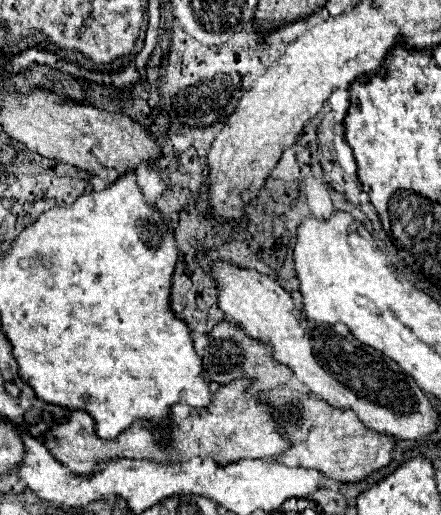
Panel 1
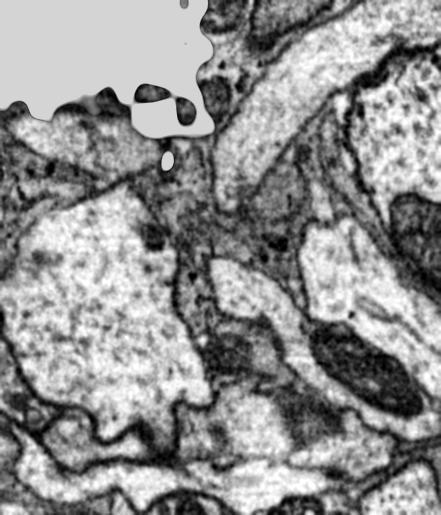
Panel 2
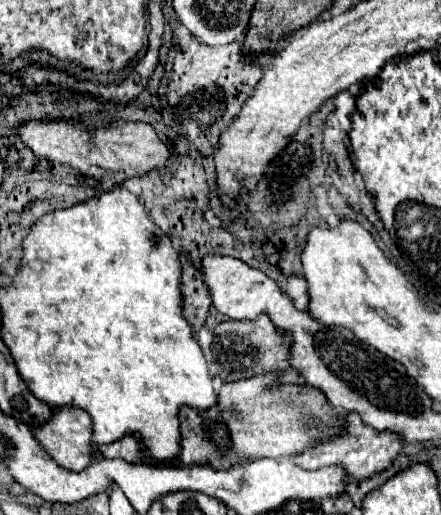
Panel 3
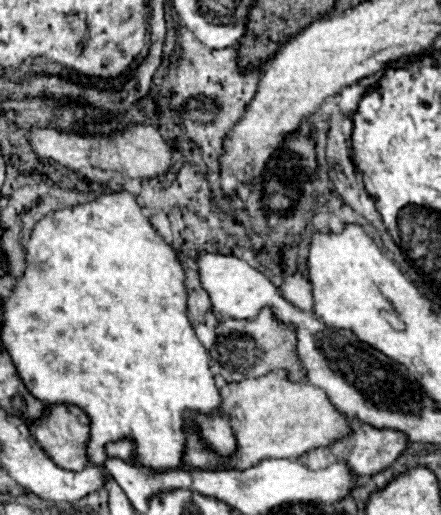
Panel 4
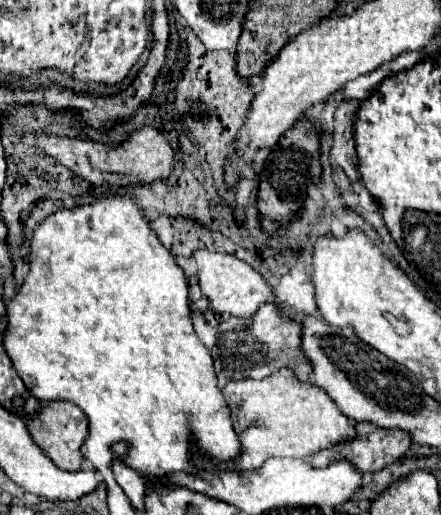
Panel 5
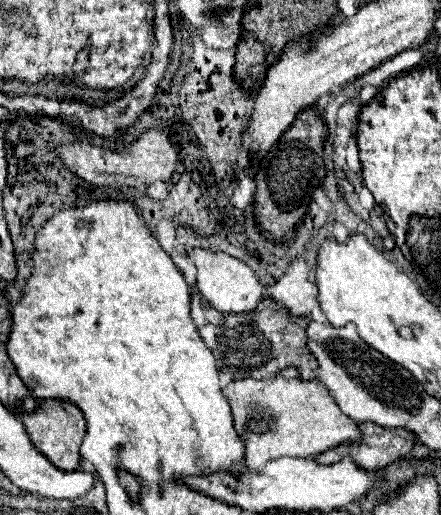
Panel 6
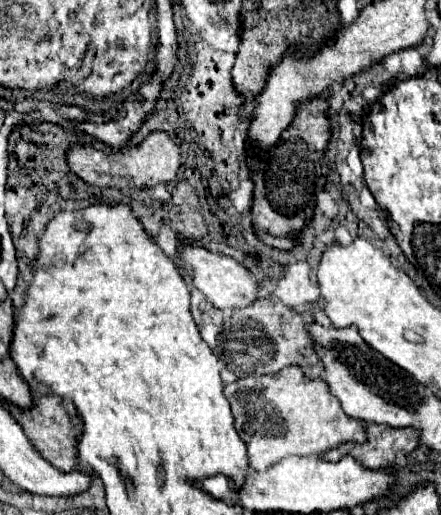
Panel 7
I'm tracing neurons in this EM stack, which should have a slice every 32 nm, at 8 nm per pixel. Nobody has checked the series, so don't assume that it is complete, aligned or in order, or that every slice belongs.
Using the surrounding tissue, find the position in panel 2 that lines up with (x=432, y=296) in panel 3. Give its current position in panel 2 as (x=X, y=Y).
(x=432, y=296)

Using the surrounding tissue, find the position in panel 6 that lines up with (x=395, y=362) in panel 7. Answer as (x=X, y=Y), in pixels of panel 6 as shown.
(x=395, y=362)

